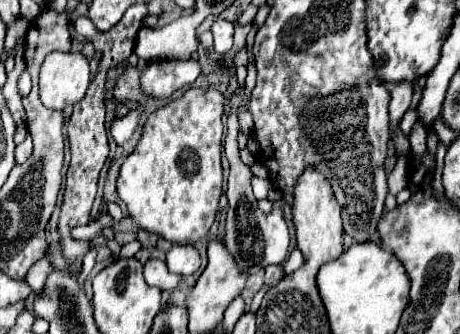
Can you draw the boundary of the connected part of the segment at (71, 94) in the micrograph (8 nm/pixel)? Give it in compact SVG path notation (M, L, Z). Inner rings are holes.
M51 52L39 72L39 98L51 110L63 110L83 100L91 82L83 54Z

